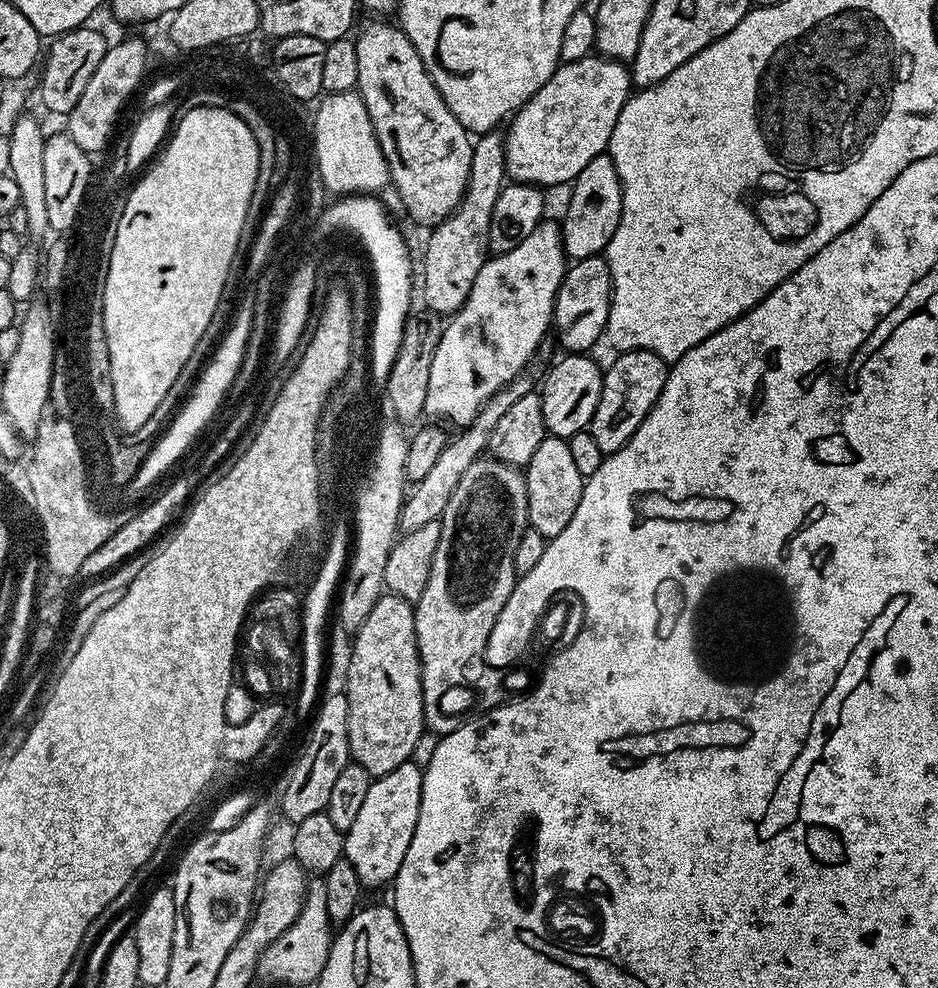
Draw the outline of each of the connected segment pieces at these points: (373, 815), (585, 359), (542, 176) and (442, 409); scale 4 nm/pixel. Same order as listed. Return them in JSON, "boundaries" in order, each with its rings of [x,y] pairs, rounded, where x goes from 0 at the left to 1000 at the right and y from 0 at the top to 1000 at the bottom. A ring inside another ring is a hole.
{"boundaries":[[[[442,768],[434,769],[429,771],[429,775],[420,775],[416,783],[400,786],[386,812],[382,829],[371,842],[366,843],[366,869],[377,877],[389,900],[417,896],[429,877],[429,868],[433,868],[437,848],[441,848],[450,808],[452,779],[443,772]]],[[[601,358],[584,377],[580,393],[576,397],[580,432],[587,440],[608,442],[624,436],[638,415],[638,403],[642,399],[644,379],[627,358]]],[[[632,55],[616,59],[616,63],[598,64],[570,95],[545,118],[537,139],[537,172],[543,183],[551,186],[601,186],[609,187],[616,176],[629,164],[629,160],[641,157],[650,144],[655,123],[663,115],[663,107],[675,92],[674,74],[668,64],[649,61],[647,57]]],[[[581,221],[558,245],[548,249],[548,253],[534,259],[521,258],[514,273],[510,273],[497,306],[474,327],[467,354],[463,354],[463,366],[458,366],[458,391],[454,395],[452,416],[465,424],[462,426],[479,425],[487,429],[487,434],[498,433],[530,397],[534,397],[545,385],[560,376],[563,363],[579,346],[580,339],[586,336],[592,302],[603,274],[601,242],[597,232],[594,224],[592,227],[587,221]]]]}

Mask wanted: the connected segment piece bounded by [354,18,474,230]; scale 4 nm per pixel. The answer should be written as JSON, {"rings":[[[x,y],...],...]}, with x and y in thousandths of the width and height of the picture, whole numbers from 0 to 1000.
{"rings":[[[405,18],[396,22],[377,36],[382,51],[380,89],[407,148],[417,189],[422,189],[436,221],[459,233],[493,204],[505,142],[475,107],[431,29]]]}

